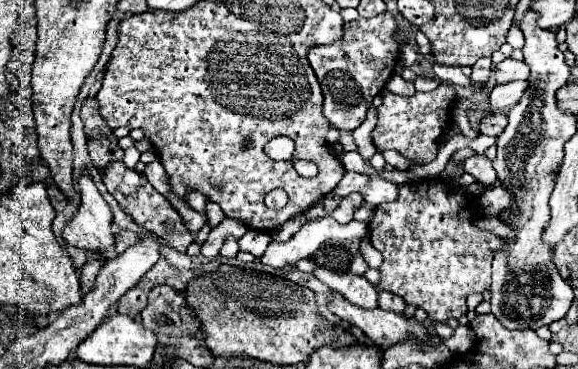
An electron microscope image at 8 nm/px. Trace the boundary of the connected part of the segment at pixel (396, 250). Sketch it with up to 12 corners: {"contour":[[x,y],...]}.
{"contour":[[442,179],[378,205],[378,289],[432,321],[490,287],[502,239]]}

